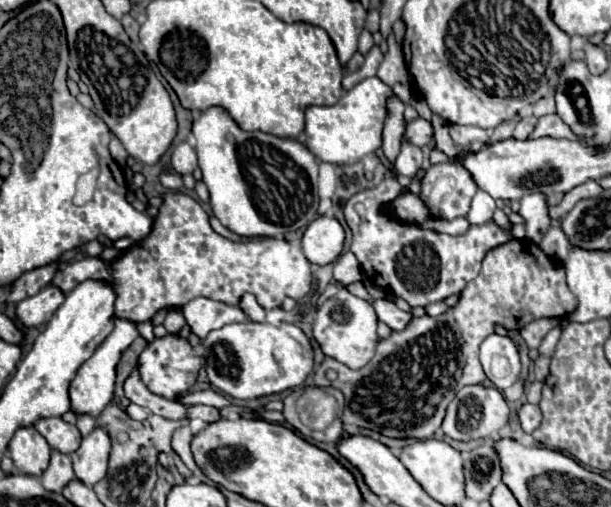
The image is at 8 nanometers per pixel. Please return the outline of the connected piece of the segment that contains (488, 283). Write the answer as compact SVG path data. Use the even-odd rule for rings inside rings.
M511 240L509 244L493 248L485 254L479 276L465 286L457 306L453 306L449 312L437 318L413 318L413 324L409 324L405 332L393 332L389 338L379 340L375 356L367 362L367 366L359 370L351 370L333 358L325 358L321 368L315 372L315 384L333 386L343 392L343 424L369 428L391 438L431 438L435 430L441 426L447 404L453 400L453 396L467 384L485 382L485 372L479 364L479 344L485 336L493 334L495 324L501 324L505 328L523 328L525 324L539 318L565 318L573 312L573 308L577 308L577 298L565 282L563 268L557 268L555 262L549 256L545 256L543 250L531 240ZM327 370L335 370L337 378L327 380Z

